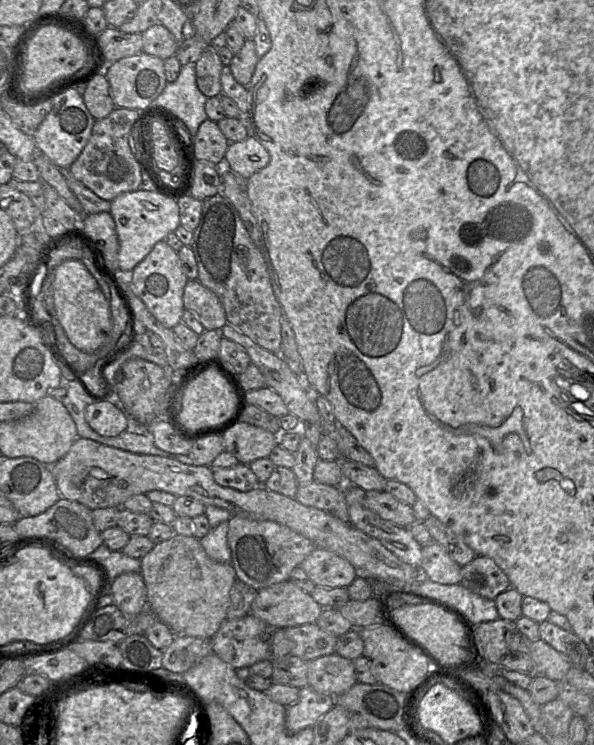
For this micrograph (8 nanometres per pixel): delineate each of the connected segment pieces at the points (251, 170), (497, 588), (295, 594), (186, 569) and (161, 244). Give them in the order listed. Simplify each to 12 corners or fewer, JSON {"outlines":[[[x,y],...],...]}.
{"outlines":[[[255,138],[231,142],[224,167],[248,179],[269,163]],[[487,556],[461,567],[460,584],[490,600],[511,587]],[[287,580],[258,590],[249,614],[269,627],[315,623],[323,610]],[[174,533],[140,559],[147,608],[175,634],[162,668],[213,653],[231,563]],[[165,240],[131,272],[132,291],[164,327],[182,322],[188,281]]]}

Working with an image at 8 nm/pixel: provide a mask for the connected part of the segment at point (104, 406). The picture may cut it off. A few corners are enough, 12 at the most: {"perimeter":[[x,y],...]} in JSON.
{"perimeter":[[94,402],[85,408],[88,425],[104,437],[128,426],[119,403]]}

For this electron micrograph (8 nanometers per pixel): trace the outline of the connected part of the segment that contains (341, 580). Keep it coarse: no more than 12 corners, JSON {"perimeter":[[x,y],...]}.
{"perimeter":[[324,548],[299,566],[316,586],[348,588],[358,576]]}

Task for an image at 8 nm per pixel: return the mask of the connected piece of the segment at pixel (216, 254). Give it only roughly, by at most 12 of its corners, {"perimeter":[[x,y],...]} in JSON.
{"perimeter":[[221,192],[190,248],[227,324],[280,354],[266,262]]}

